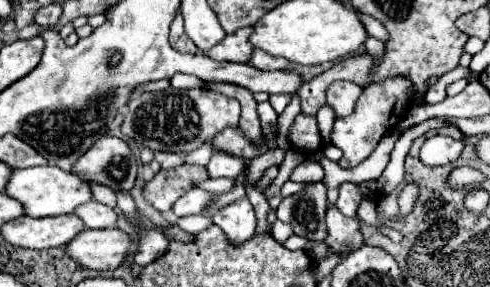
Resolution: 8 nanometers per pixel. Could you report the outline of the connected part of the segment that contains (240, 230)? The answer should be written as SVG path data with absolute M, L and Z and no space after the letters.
M249 200L233 202L213 214L213 222L225 232L227 240L235 246L247 242L257 228L257 218Z

